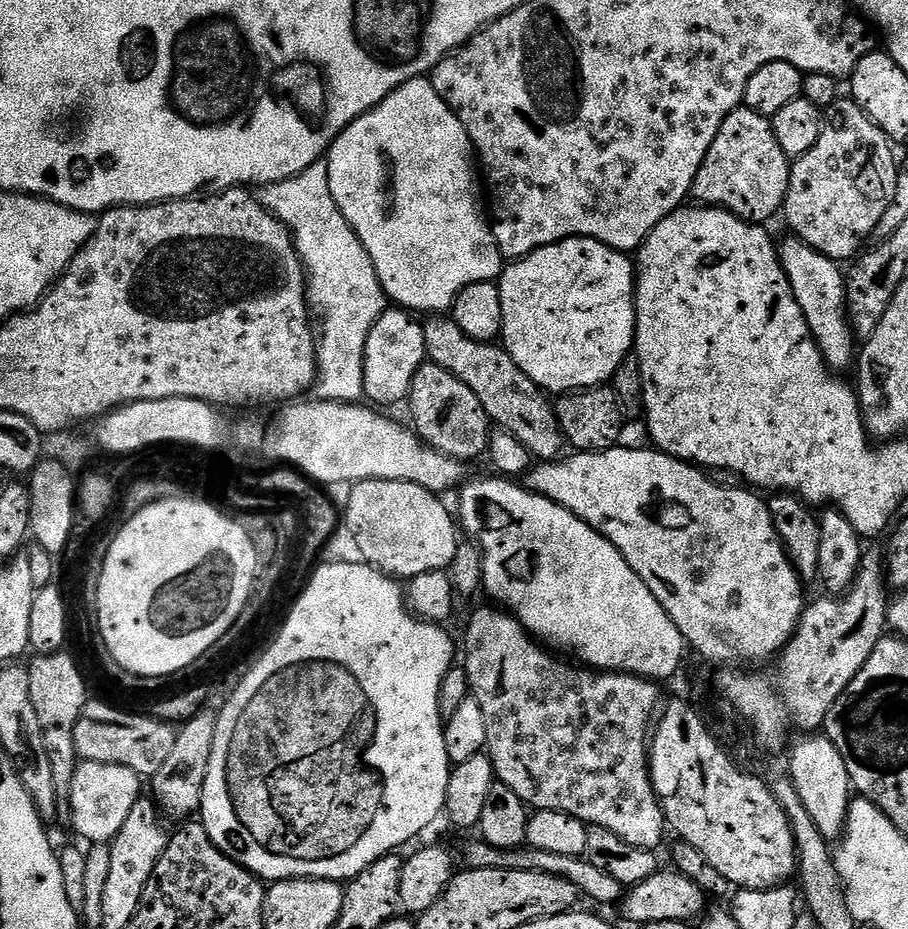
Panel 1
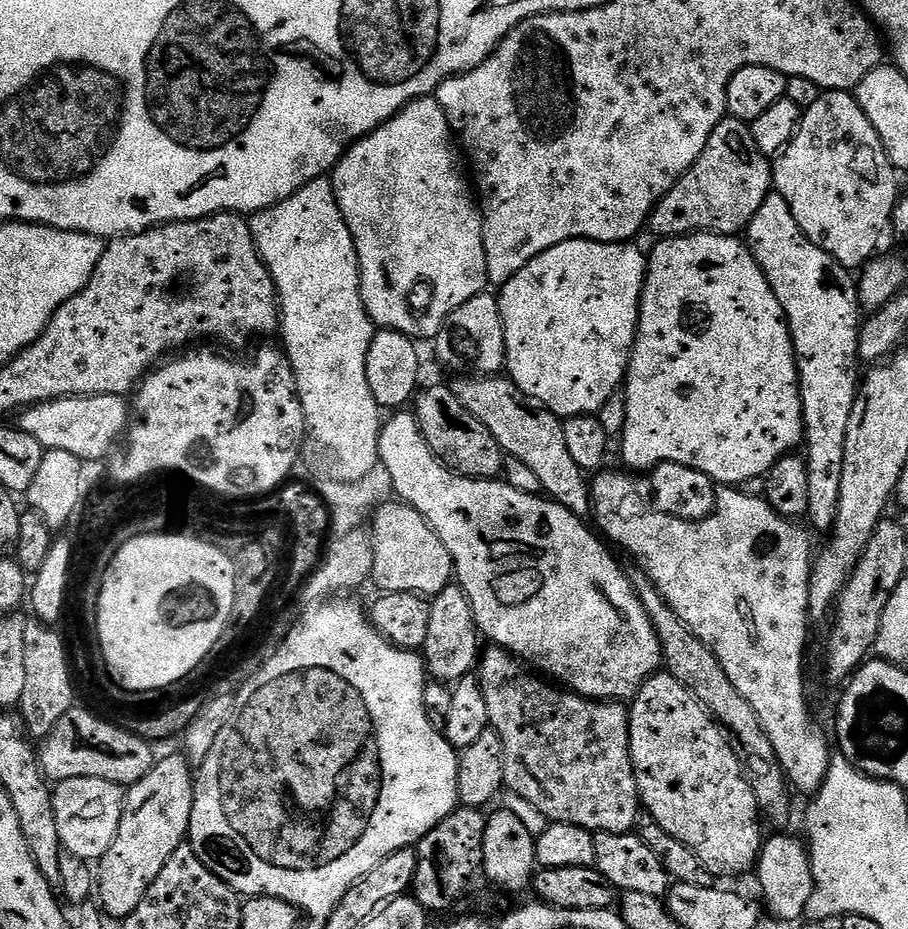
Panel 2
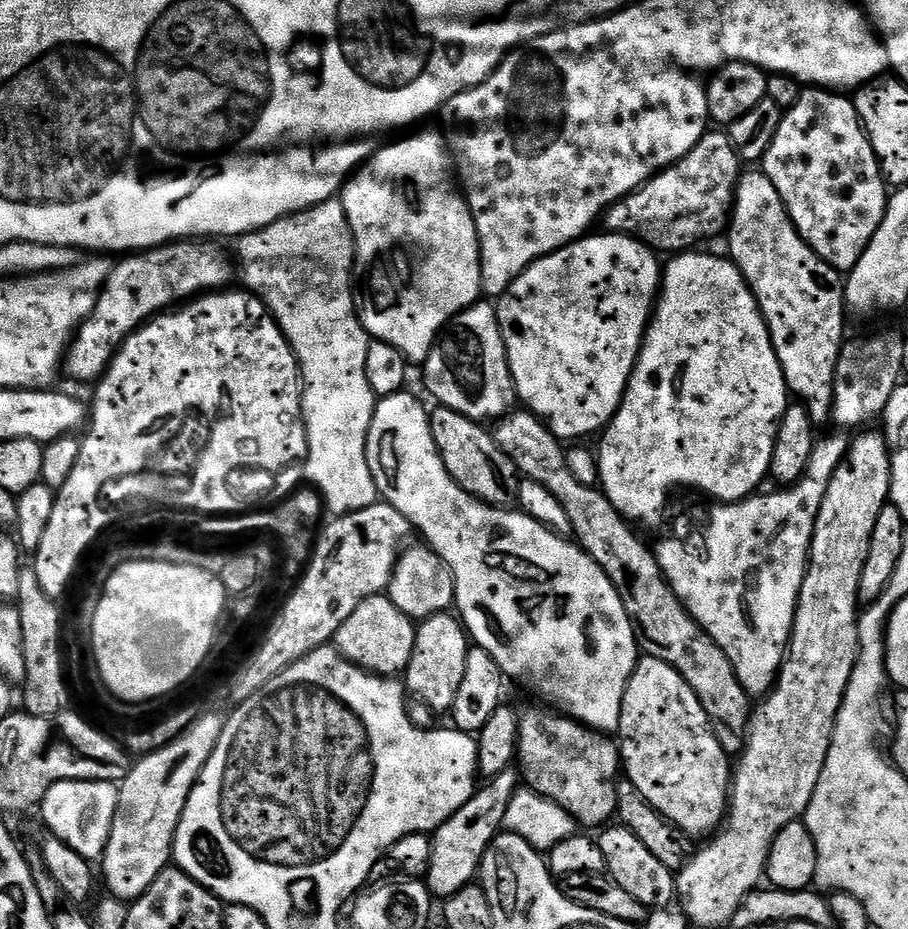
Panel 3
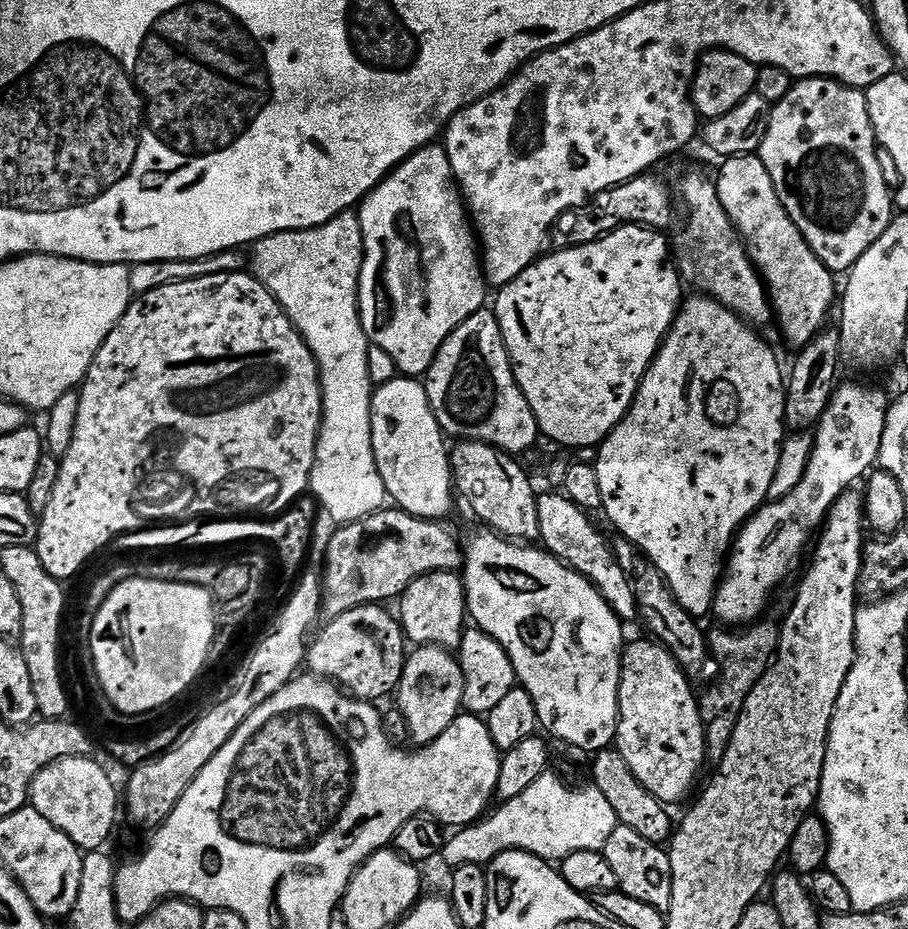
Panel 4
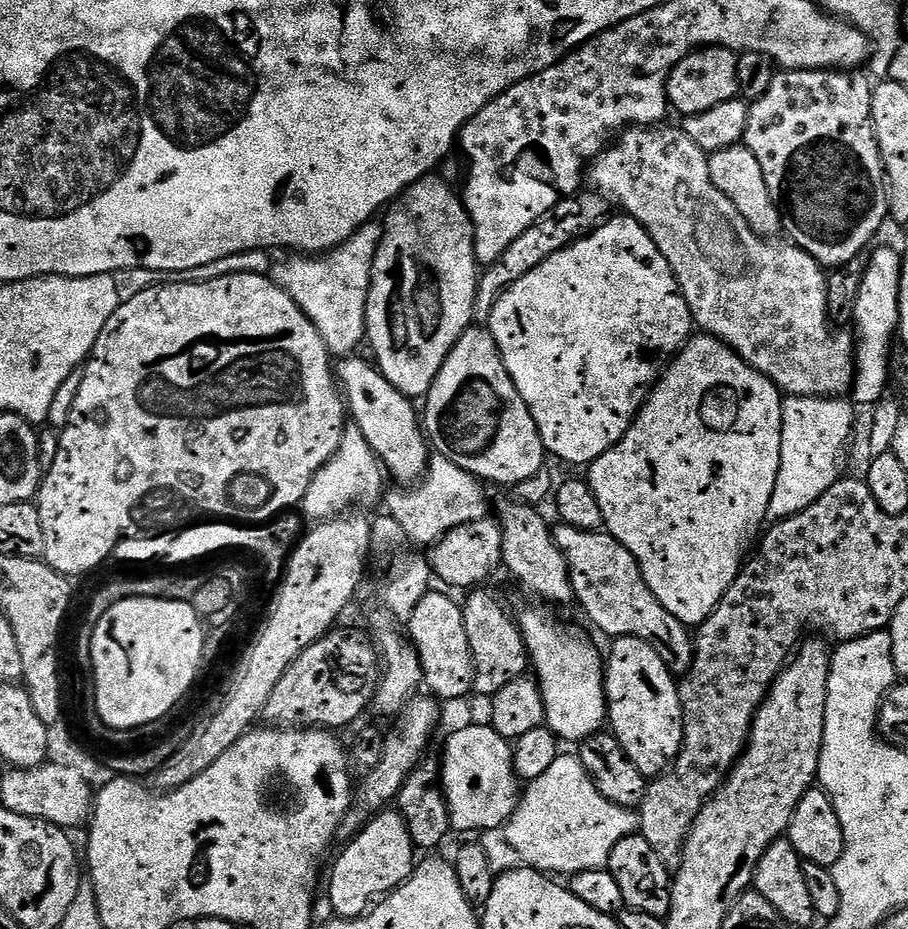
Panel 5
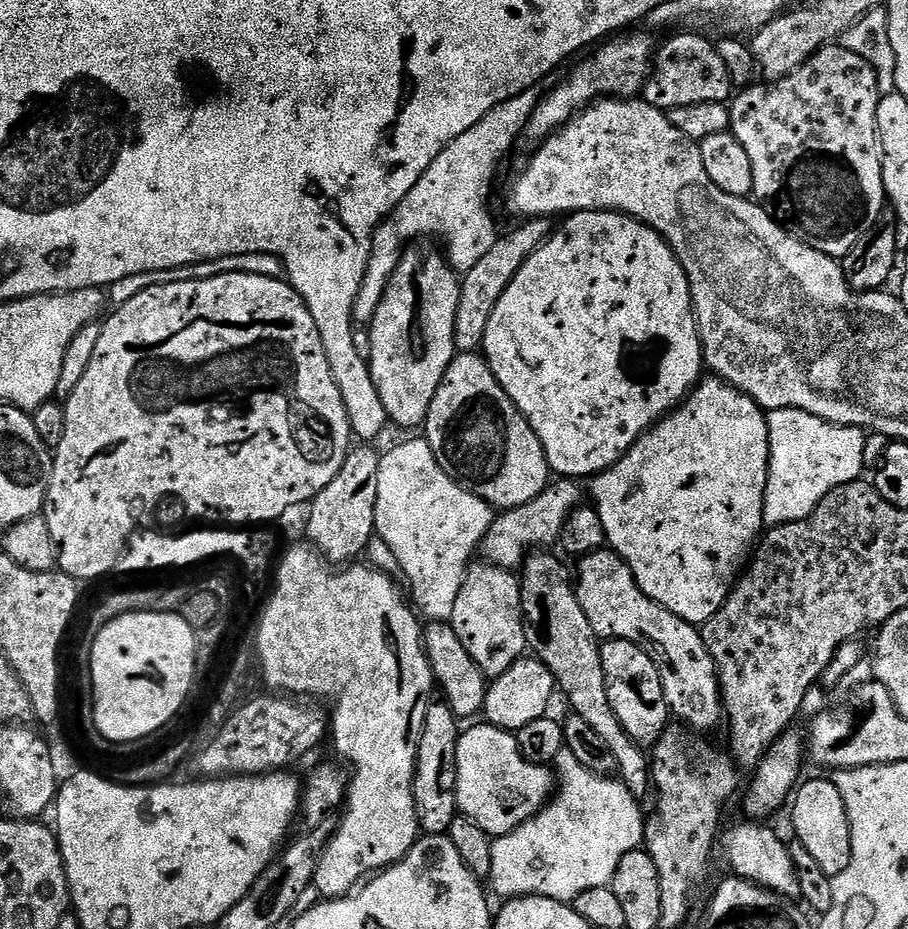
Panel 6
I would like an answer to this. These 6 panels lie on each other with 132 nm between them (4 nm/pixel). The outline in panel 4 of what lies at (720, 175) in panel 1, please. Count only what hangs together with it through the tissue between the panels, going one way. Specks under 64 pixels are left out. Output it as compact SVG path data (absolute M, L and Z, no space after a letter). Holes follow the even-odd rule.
M652 174L635 176L625 184L608 188L593 196L591 201L581 208L573 208L554 222L550 233L550 244L553 249L577 248L607 236L615 228L626 224L638 224L653 230L664 230L672 220L668 209L668 192L652 177Z

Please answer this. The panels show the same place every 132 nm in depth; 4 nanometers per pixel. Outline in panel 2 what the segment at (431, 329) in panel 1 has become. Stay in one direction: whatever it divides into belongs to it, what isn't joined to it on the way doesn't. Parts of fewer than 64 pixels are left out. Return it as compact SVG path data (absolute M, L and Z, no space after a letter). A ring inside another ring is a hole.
M497 374L487 378L456 378L451 381L452 393L494 434L500 451L518 458L542 482L544 492L556 503L568 508L575 516L592 516L592 490L589 477L574 462L566 446L566 434L561 417L558 417L542 402L530 398L507 375Z

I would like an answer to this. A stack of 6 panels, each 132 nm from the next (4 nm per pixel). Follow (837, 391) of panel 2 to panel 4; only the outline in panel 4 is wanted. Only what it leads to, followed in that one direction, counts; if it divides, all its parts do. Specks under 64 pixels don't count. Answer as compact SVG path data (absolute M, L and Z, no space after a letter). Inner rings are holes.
M759 155L730 156L721 164L720 173L714 176L718 198L770 293L774 320L780 323L785 342L793 350L802 349L829 323L828 311L833 311L838 296L838 288L832 285L833 273L810 250L806 238L786 214Z

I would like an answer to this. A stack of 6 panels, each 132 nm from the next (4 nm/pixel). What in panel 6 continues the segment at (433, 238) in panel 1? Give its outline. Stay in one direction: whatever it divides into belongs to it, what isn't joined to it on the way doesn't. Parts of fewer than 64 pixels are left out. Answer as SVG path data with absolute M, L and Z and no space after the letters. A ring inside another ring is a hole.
M416 242L404 249L370 325L373 346L370 367L374 386L378 386L389 421L404 428L419 429L423 425L430 402L434 402L434 394L438 394L438 386L450 362L458 354L454 342L454 318L458 310L461 277L448 263L447 255L428 244L431 243Z

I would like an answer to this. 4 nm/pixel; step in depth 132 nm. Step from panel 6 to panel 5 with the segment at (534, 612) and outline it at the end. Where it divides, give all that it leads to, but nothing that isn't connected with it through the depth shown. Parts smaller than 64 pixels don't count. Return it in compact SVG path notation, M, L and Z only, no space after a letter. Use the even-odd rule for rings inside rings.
M514 498L500 508L498 519L502 530L502 564L508 572L529 592L537 596L537 601L545 605L572 604L572 583L562 550L558 550L556 539L552 537L552 528L531 504L519 504Z

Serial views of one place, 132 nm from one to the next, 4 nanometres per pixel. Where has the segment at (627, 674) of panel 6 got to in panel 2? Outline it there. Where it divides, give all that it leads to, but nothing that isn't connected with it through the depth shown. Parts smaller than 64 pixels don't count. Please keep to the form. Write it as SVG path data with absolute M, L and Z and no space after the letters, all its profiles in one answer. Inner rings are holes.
M666 670L649 676L632 697L628 708L628 725L630 754L643 811L654 822L658 822L658 826L662 826L670 838L678 838L682 846L690 846L690 850L694 850L713 877L736 876L751 868L753 871L766 839L765 833L760 833L762 813L754 798L754 790L750 790L750 782L746 782L742 766L728 744L724 729L709 716L692 692Z

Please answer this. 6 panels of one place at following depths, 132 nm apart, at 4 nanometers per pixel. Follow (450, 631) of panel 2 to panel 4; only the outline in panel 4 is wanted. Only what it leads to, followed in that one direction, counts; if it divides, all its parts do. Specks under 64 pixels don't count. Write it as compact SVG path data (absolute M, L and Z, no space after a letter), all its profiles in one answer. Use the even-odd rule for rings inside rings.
M420 646L415 651L407 657L394 700L405 715L411 743L423 746L433 744L455 725L456 715L464 708L464 675L459 659L447 648Z

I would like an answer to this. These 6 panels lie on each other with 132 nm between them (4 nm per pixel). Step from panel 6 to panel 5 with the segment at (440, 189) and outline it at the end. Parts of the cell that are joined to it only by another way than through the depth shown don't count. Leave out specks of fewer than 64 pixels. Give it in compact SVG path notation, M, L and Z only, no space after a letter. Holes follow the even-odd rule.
M369 222L360 225L346 242L323 254L292 254L289 260L273 263L270 278L314 322L333 357L347 358L366 340L366 306L372 281L372 267L380 245L381 225Z

